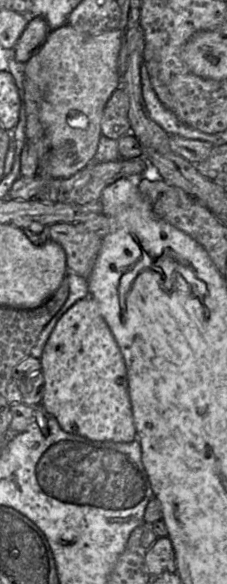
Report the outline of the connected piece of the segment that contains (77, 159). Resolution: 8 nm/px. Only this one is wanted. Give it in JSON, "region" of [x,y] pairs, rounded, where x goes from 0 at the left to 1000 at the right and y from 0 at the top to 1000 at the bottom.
{"region":[[[313,43],[225,51],[172,87],[115,106],[110,130],[145,135],[181,154],[172,202],[198,221],[216,260],[198,296],[225,305],[304,305],[414,277],[449,231],[445,209],[463,180],[489,163],[533,147],[520,96],[542,72],[529,50],[396,60]]]}

